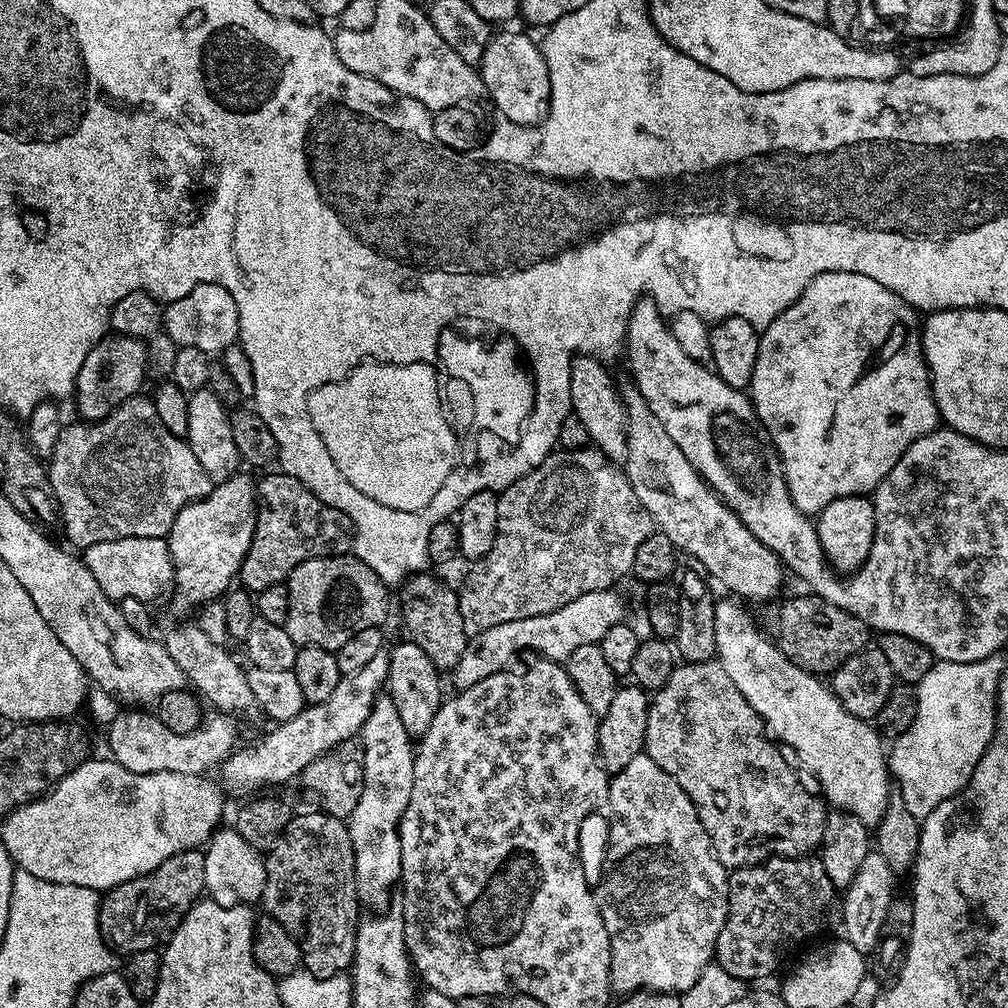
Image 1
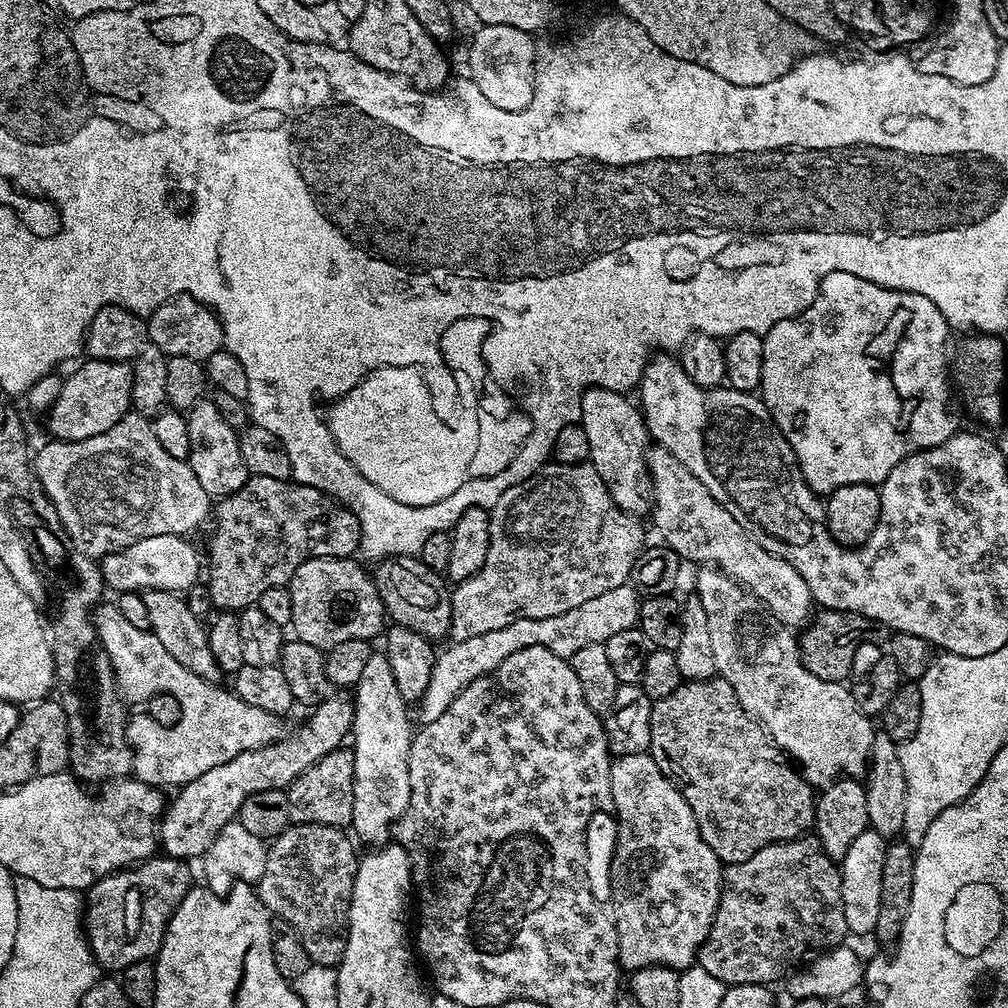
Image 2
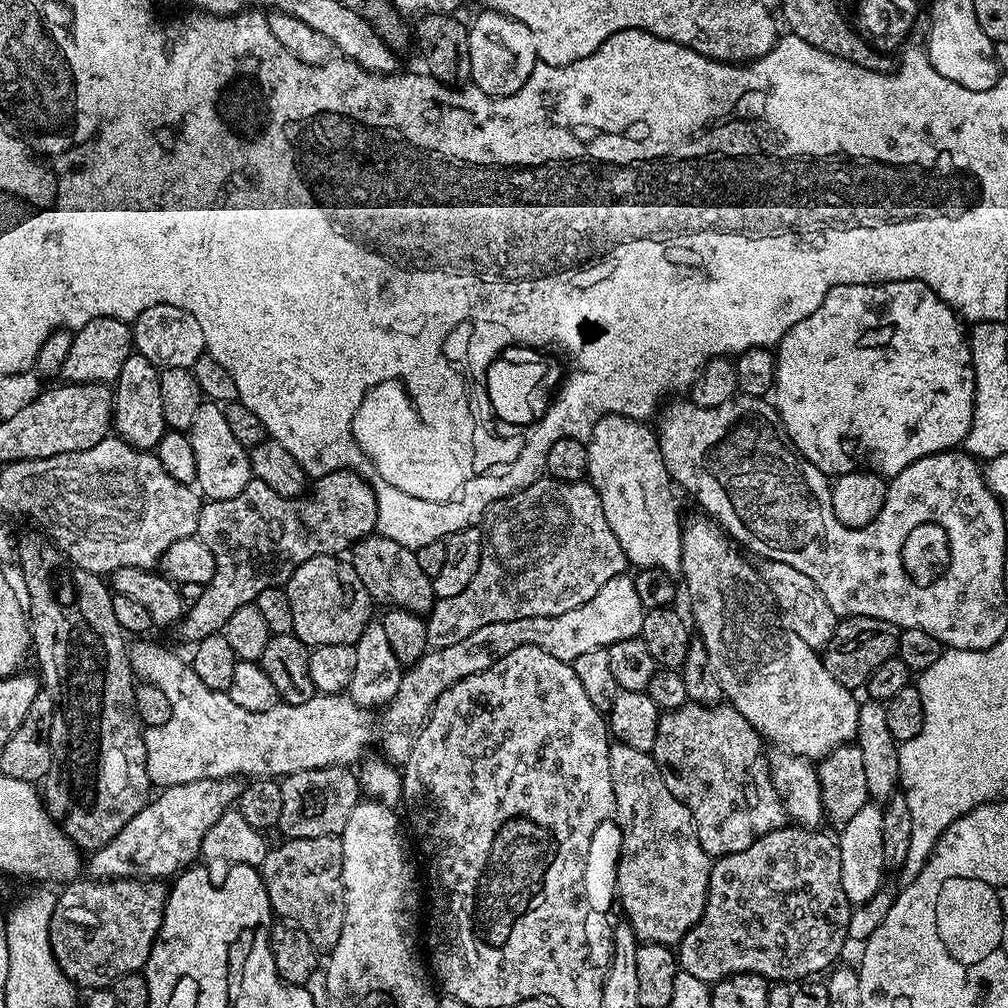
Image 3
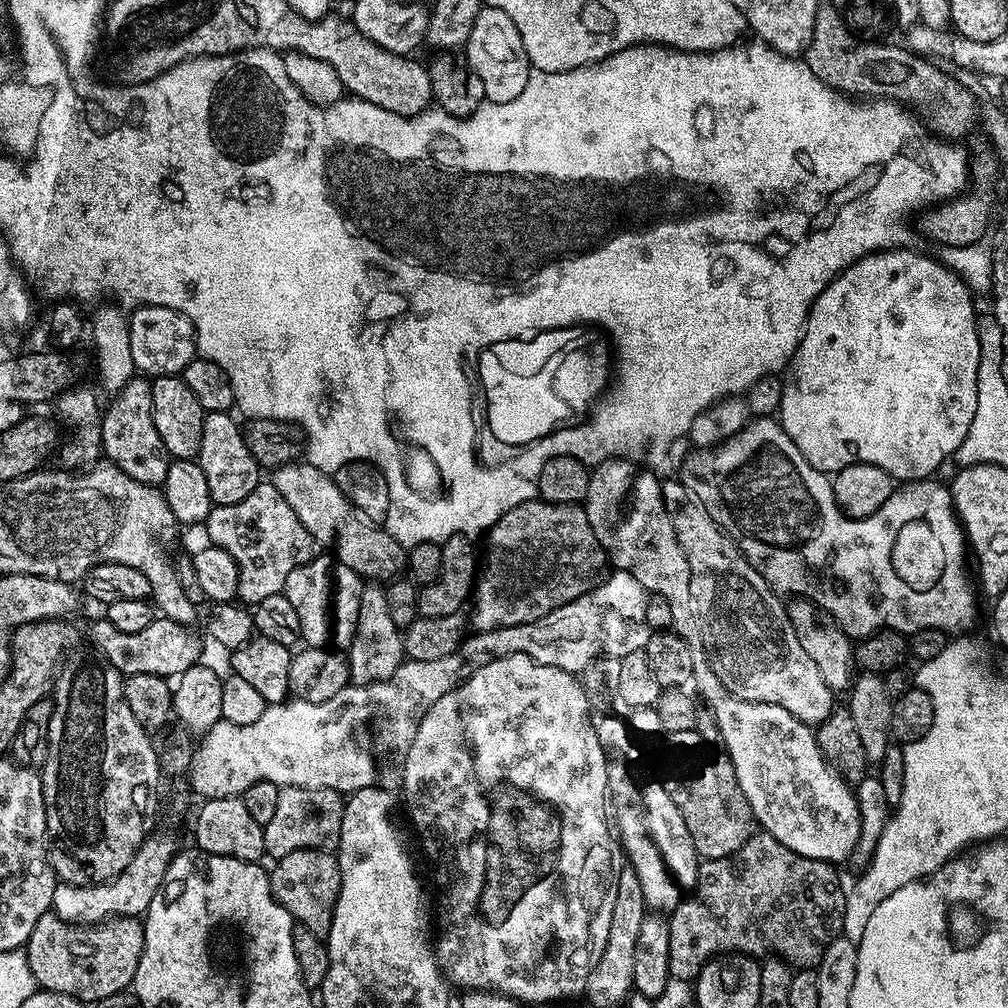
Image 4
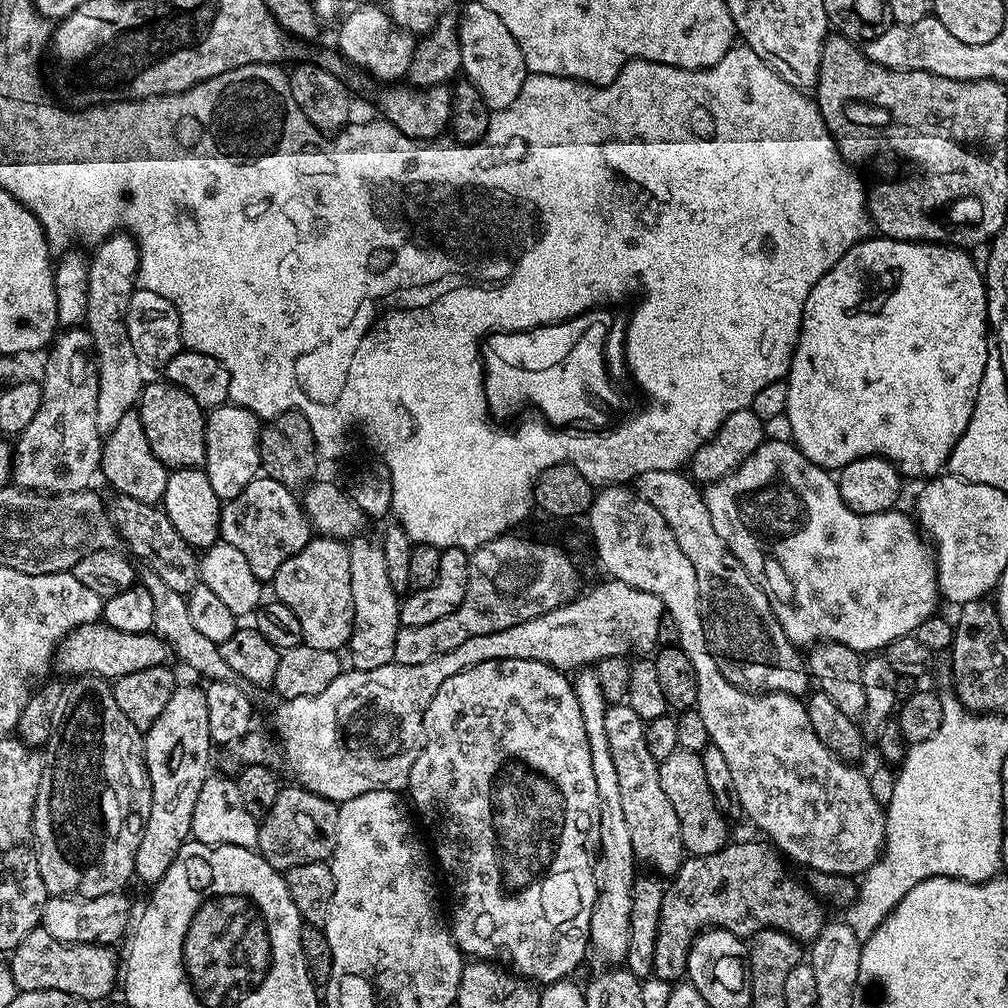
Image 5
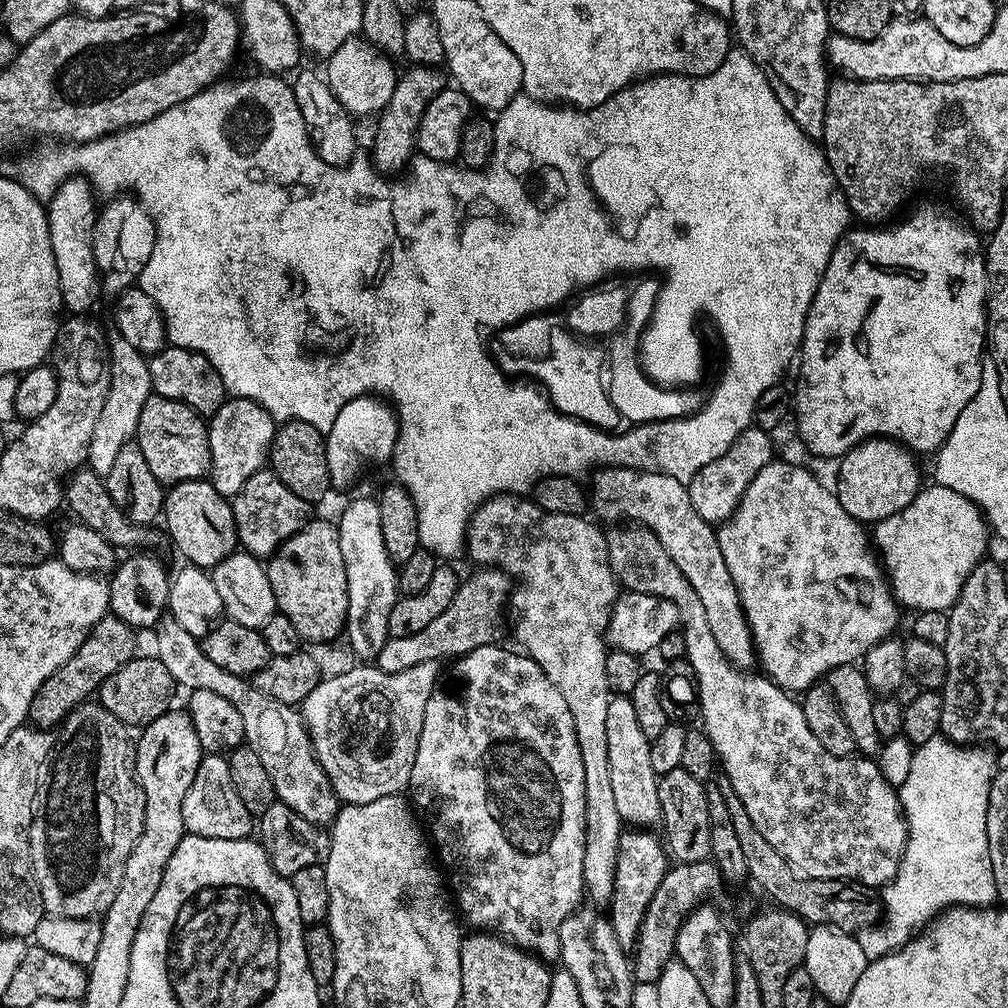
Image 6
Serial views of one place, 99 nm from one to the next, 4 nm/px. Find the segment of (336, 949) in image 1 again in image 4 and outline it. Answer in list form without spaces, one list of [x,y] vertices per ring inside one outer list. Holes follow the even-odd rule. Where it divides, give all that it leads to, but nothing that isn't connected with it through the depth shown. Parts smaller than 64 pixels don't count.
[[[307,848],[281,856],[273,864],[276,865],[270,868],[270,879],[274,898],[292,915],[295,923],[306,926],[310,934],[327,937],[340,893],[339,859],[323,848]]]

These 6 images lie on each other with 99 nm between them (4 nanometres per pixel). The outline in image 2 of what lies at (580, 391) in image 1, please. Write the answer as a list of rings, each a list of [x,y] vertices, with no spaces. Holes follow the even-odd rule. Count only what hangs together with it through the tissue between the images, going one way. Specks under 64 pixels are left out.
[[[595,386],[586,389],[582,398],[582,414],[578,423],[586,430],[590,442],[588,460],[598,470],[602,482],[610,490],[614,502],[621,510],[637,518],[650,508],[650,481],[648,479],[648,449],[650,437],[643,411],[628,401],[623,392]]]

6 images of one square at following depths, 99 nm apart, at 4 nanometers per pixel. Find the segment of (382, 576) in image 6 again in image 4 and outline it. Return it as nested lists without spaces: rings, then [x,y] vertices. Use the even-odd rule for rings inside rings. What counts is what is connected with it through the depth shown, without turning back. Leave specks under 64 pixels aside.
[[[380,586],[368,587],[365,587],[360,593],[358,626],[352,643],[346,648],[348,668],[352,672],[351,683],[356,686],[389,680],[394,670],[398,670],[398,666],[406,659],[402,630],[390,618],[387,591],[383,587],[380,589]]]

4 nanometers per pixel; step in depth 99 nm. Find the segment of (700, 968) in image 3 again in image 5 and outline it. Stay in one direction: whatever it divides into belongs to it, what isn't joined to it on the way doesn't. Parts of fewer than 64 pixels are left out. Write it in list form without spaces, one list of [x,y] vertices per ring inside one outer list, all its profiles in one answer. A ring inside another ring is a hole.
[[[729,842],[714,854],[705,856],[688,856],[675,876],[672,884],[664,888],[664,897],[660,907],[658,938],[654,942],[655,979],[663,982],[676,982],[687,973],[690,946],[697,935],[709,928],[725,928],[741,938],[752,938],[757,932],[772,929],[784,932],[797,942],[813,942],[826,925],[823,903],[803,883],[800,884],[784,869],[785,861],[781,853],[771,843],[735,844]]]

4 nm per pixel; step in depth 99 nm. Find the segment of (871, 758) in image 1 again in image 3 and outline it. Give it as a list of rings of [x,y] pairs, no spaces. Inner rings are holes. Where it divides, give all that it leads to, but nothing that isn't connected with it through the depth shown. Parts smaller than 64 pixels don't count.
[[[711,519],[692,520],[683,525],[680,533],[682,558],[680,572],[684,584],[692,595],[692,616],[696,619],[695,631],[706,646],[713,677],[720,684],[720,691],[737,708],[752,727],[767,741],[774,740],[783,751],[802,756],[812,762],[819,761],[830,750],[851,744],[858,730],[858,710],[853,689],[834,682],[826,670],[817,649],[806,646],[798,634],[788,626],[766,582],[759,571],[752,568],[735,552],[733,541]]]

